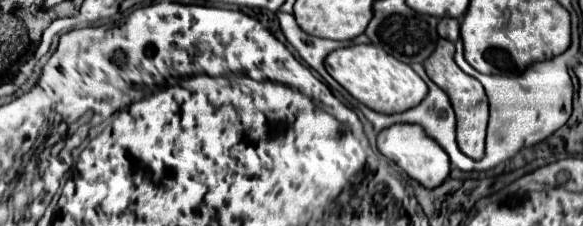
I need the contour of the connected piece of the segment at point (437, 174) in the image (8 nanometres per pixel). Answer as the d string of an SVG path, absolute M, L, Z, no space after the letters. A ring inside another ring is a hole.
M397 124L381 130L377 136L377 148L385 158L395 162L425 188L435 188L443 184L443 180L449 176L449 156L417 124Z

